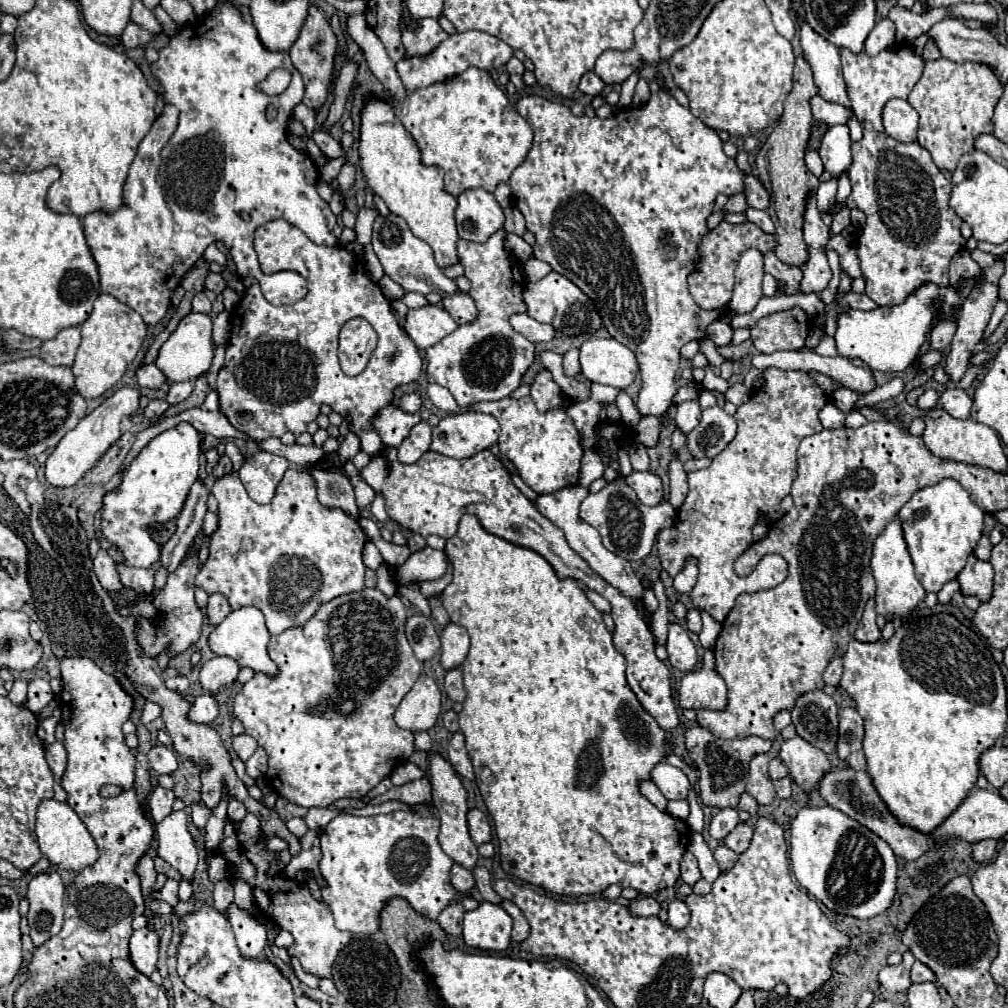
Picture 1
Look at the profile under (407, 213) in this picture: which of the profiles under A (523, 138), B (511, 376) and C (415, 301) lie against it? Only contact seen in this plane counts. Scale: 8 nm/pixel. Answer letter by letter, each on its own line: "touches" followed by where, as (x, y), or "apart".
A: touches (420, 152)
B: touches (456, 251)
C: apart

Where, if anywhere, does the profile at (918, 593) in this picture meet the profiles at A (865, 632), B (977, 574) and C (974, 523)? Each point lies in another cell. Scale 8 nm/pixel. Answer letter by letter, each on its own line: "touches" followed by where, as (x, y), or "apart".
A: touches (875, 605)
B: apart
C: touches (910, 555)

